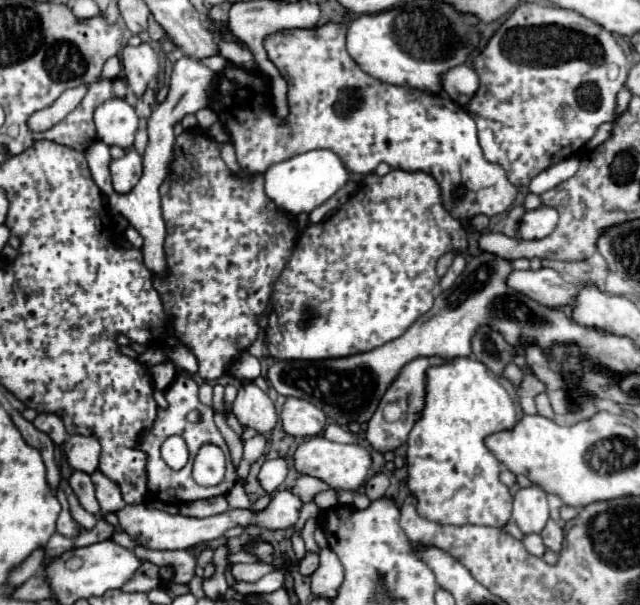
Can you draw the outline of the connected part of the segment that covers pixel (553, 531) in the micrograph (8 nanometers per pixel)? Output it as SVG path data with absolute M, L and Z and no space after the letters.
M553 520L547 522L547 526L545 526L543 532L541 532L541 538L543 538L543 542L545 542L545 546L547 546L549 550L553 550L553 552L557 552L557 554L563 550L565 534L563 534L563 530L561 530Z

